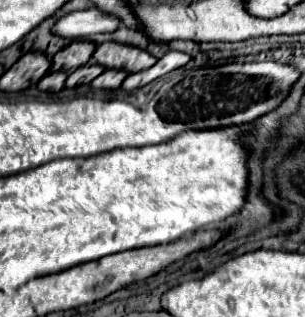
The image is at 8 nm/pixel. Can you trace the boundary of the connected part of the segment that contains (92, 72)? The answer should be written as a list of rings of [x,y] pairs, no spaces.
[[[87,63],[79,69],[75,69],[69,77],[67,77],[67,87],[75,87],[75,85],[83,85],[83,83],[91,83],[97,75],[101,75],[103,67],[99,67],[97,63]]]

